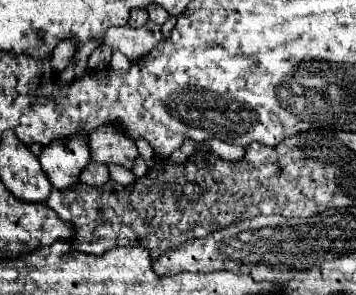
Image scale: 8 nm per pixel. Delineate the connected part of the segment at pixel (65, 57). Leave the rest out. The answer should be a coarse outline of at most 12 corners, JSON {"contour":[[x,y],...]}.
{"contour":[[72,40],[54,48],[52,68],[64,72],[72,62]]}

